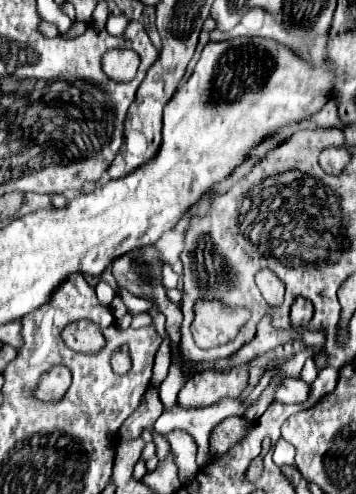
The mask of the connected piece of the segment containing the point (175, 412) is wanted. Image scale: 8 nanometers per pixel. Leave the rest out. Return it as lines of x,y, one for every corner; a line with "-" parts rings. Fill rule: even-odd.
225,398
223,402
219,404
213,404
209,408
191,408
191,410
185,410
181,408
179,404
177,406
171,406
169,410
165,410
159,420
155,422
155,432
159,434
169,434
171,430
185,430
189,432
195,440
197,440
197,446
199,446
199,452
197,452
197,466
205,466
207,460
209,460
209,434
211,430
227,416
243,416
243,412
247,410
249,406
243,404
243,400
235,398
235,400
229,400

